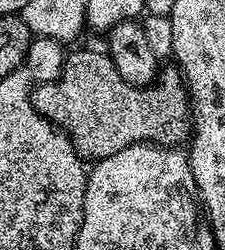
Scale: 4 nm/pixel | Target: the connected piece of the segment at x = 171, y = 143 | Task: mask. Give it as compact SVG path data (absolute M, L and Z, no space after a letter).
M105 50L74 51L71 55L69 52L63 58L62 72L52 81L37 84L30 93L30 99L46 120L55 123L69 137L79 155L86 161L112 157L112 153L120 153L120 149L128 149L128 145L137 143L152 142L160 147L178 147L185 144L192 134L190 94L186 92L182 72L177 66L166 66L159 70L158 78L149 87L137 87L116 73L116 65L112 65Z

